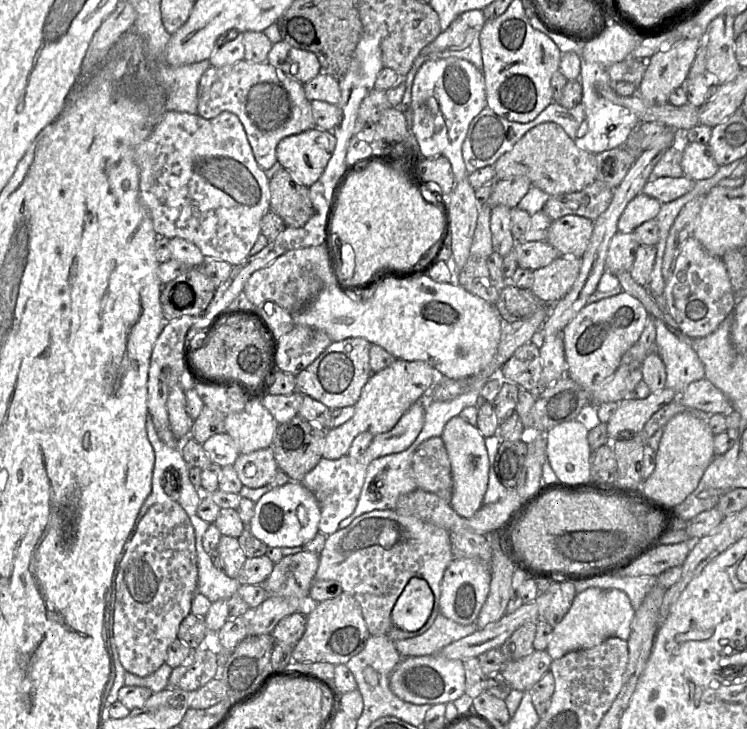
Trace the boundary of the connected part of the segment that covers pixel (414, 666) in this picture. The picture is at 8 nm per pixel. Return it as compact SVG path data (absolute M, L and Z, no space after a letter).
M439 654L405 657L390 675L390 689L401 700L417 705L446 704L465 694L463 661L447 659Z

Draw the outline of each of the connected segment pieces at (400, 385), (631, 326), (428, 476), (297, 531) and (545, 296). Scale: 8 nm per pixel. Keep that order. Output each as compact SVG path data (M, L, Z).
M395 359L387 368L372 373L354 405L352 418L339 427L325 430L322 458L336 460L347 455L354 438L362 432L375 436L390 431L415 402L428 394L437 376L435 369L426 362L402 359Z
M627 292L587 303L563 329L567 374L590 394L606 379L610 379L621 363L623 355L638 341L649 314L643 304Z
M441 436L422 442L412 458L412 472L418 488L450 503L453 492L449 456Z
M290 480L284 486L270 489L255 503L248 529L268 547L304 546L319 533L321 510L314 494L301 482Z
M559 256L549 265L533 271L531 290L545 304L555 304L569 292L580 269L581 258Z

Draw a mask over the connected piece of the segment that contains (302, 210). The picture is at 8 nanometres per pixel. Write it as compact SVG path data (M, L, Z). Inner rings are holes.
M284 168L269 180L269 187L270 209L282 218L285 226L299 228L305 225L313 215L309 188Z

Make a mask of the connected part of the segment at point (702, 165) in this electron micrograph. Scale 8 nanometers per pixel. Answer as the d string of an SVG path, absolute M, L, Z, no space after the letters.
M682 142L681 167L684 176L693 181L710 178L719 168L708 145L696 142Z

